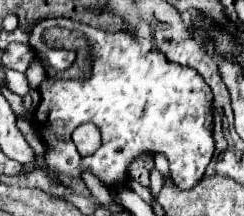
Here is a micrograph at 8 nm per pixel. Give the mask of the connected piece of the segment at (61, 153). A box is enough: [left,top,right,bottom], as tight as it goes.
[28,18,214,190]

